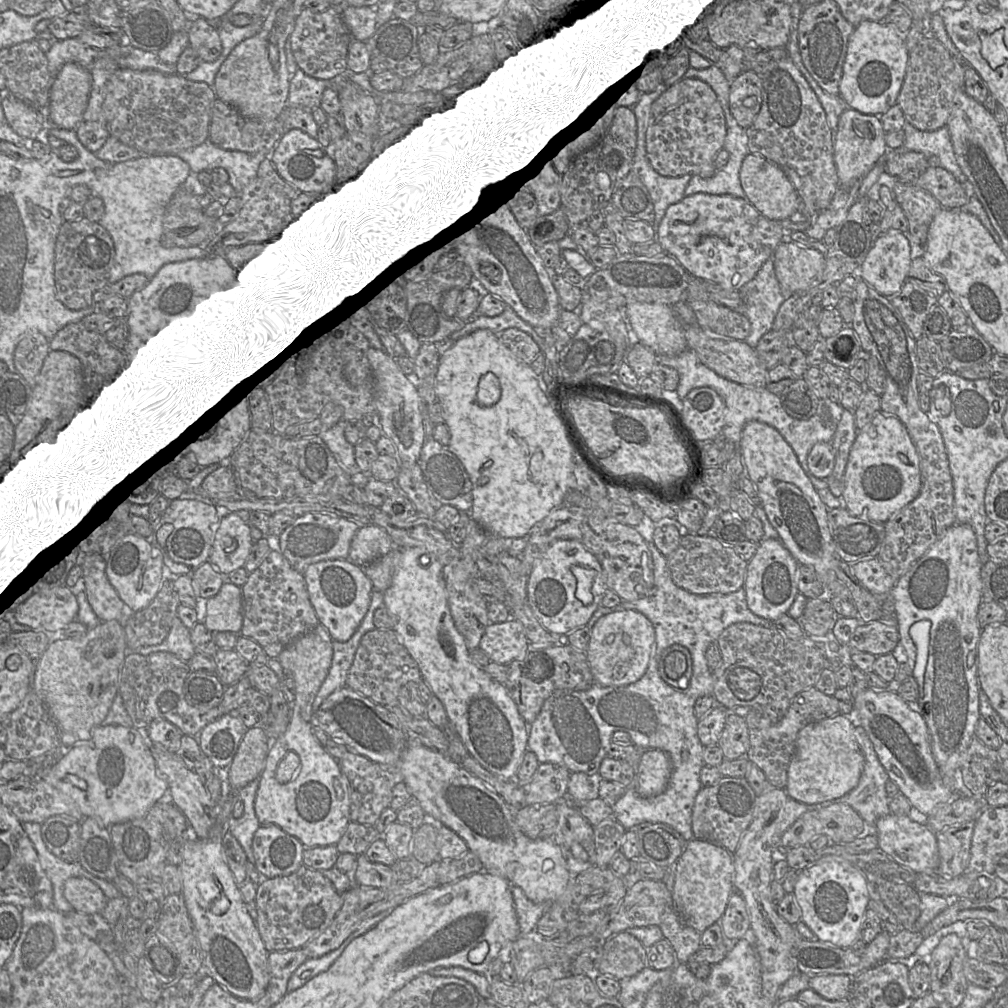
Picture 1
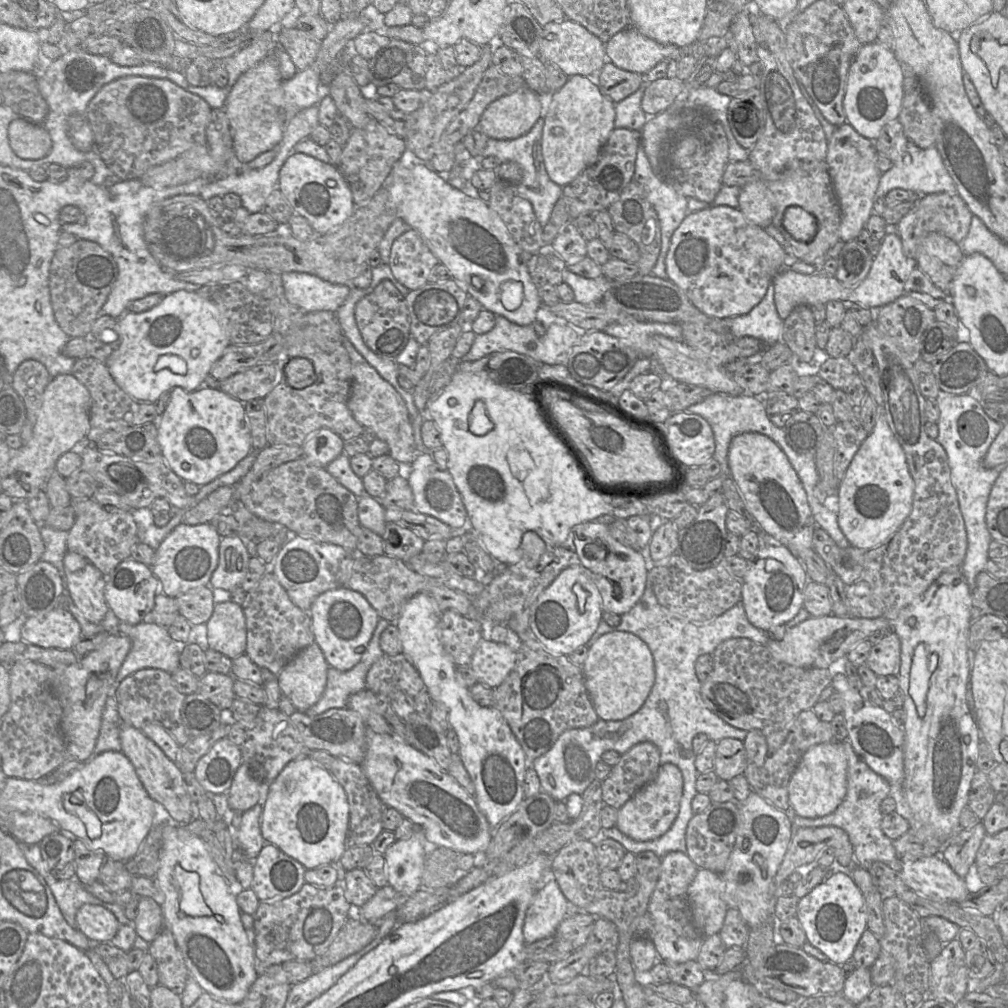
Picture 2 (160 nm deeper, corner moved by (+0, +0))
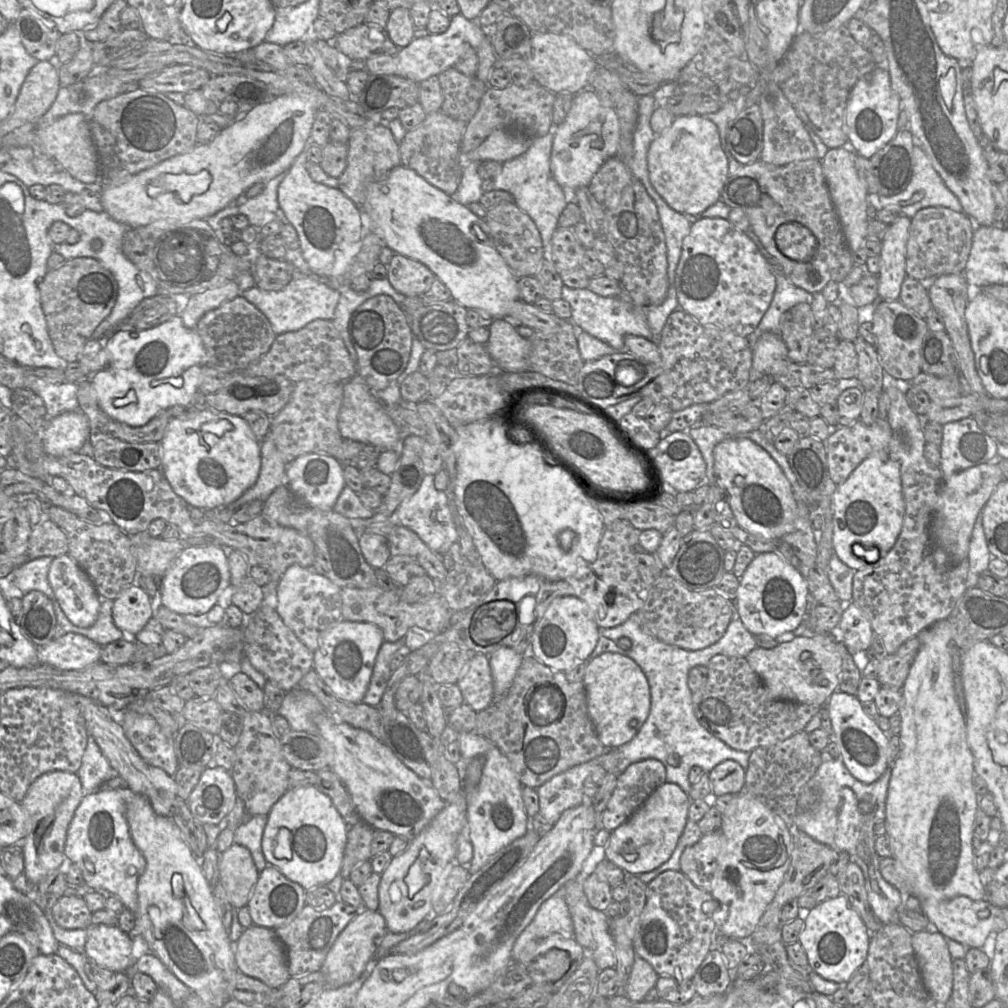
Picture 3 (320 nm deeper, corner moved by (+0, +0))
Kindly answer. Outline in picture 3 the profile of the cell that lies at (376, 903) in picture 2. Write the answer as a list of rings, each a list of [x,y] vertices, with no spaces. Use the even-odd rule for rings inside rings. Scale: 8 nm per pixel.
[[[367,908],[360,910],[338,935],[320,968],[325,977],[325,988],[339,988],[357,980],[368,962],[375,956],[386,933],[385,919],[378,910]]]

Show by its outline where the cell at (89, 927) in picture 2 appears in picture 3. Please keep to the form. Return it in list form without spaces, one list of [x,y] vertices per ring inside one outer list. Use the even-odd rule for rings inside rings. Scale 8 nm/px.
[[[96,924],[87,929],[84,953],[98,966],[113,972],[133,972],[133,942],[117,925]]]

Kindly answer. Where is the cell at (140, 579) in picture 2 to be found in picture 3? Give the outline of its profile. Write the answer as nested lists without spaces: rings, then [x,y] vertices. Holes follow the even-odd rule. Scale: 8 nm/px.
[[[138,584],[124,589],[113,601],[112,618],[124,635],[139,633],[152,616],[151,597]]]

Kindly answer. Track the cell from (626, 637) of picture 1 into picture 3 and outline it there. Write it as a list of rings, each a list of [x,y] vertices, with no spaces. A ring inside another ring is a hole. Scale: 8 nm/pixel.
[[[606,652],[589,663],[583,683],[588,712],[602,745],[609,750],[629,742],[650,711],[650,687],[640,666],[625,653]]]

